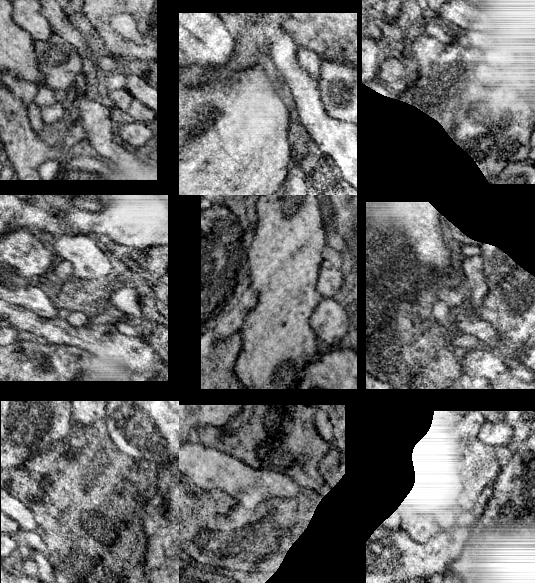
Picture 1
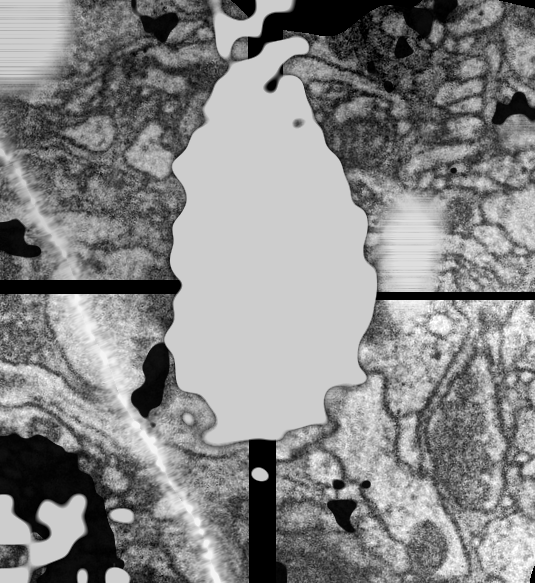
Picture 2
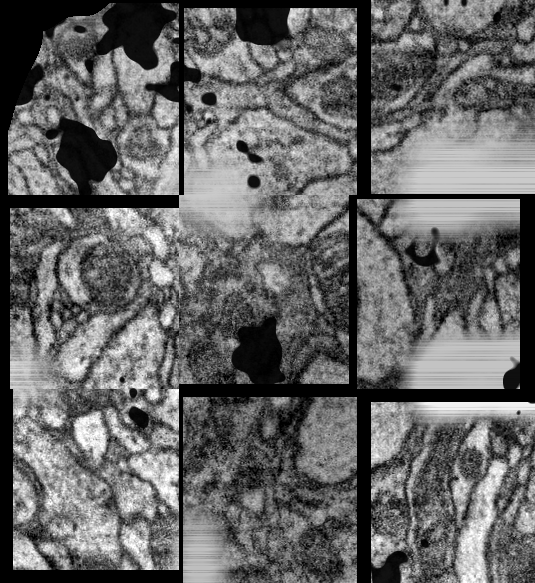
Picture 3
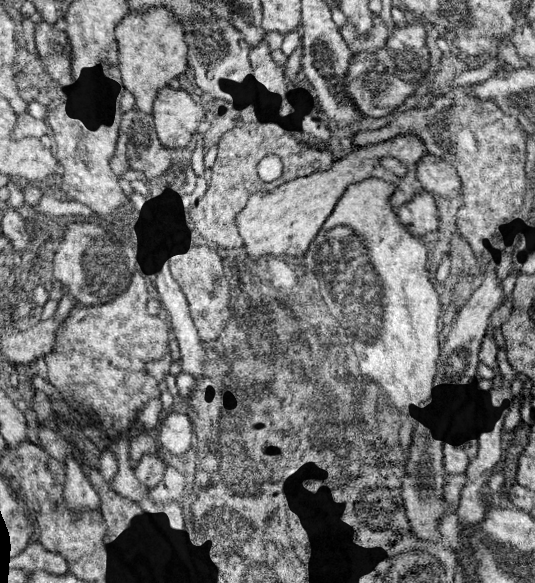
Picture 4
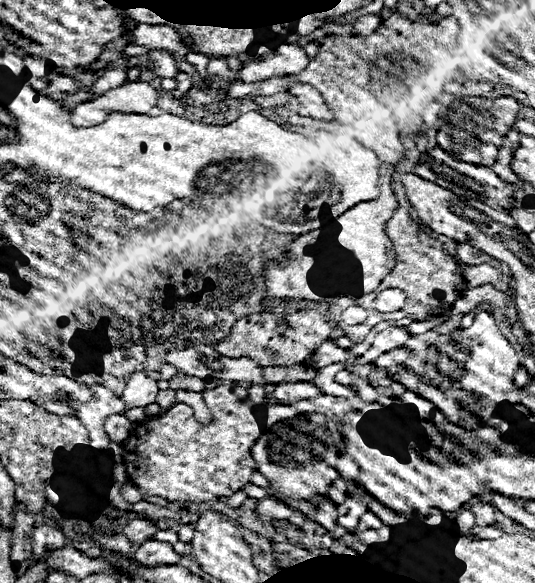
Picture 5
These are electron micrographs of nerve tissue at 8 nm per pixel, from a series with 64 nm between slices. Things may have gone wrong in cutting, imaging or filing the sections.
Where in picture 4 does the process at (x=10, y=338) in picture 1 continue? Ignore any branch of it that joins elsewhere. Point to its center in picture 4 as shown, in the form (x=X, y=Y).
(x=57, y=449)

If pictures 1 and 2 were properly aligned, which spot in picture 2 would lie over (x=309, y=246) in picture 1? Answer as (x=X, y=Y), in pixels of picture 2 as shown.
(x=388, y=516)

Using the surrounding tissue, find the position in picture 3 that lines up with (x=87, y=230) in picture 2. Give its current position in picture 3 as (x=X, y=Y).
(x=249, y=472)

